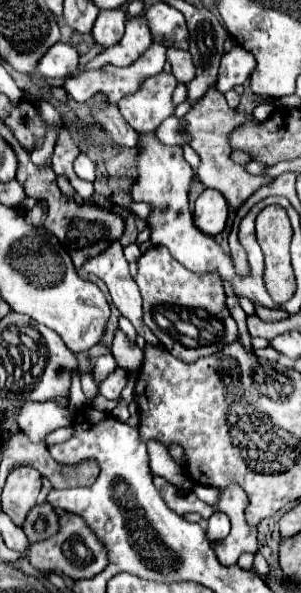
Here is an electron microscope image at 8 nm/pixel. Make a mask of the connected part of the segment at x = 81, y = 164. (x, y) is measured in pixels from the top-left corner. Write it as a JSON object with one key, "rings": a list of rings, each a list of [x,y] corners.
{"rings":[[[81,153],[75,160],[73,165],[76,175],[83,180],[94,182],[96,179],[96,168],[94,162],[92,162],[85,153]]]}

